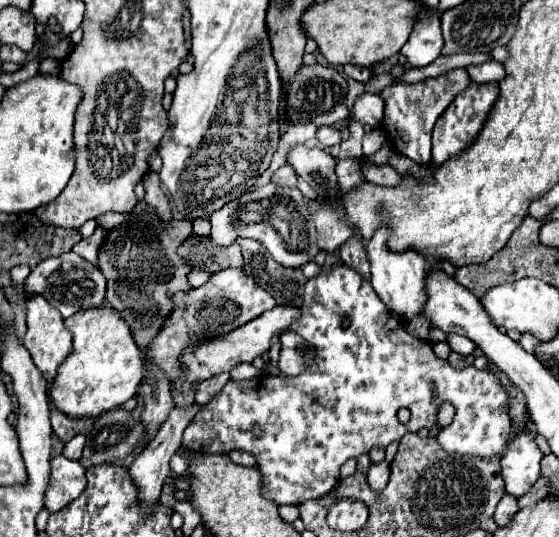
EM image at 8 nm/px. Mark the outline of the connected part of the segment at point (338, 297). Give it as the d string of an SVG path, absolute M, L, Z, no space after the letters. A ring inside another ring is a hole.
M333 267L331 273L323 273L323 275L317 275L313 279L307 281L305 285L305 293L303 293L303 315L299 317L299 321L295 325L291 325L291 331L303 335L307 341L311 341L311 345L315 345L317 349L317 357L315 357L315 365L307 367L301 375L297 377L271 377L271 375L259 375L259 377L253 377L249 381L229 381L223 391L219 395L215 395L207 405L201 407L201 411L195 415L195 421L187 427L187 433L183 433L183 445L193 449L193 451L203 451L203 453L229 453L233 449L241 449L241 451L247 451L251 453L255 459L257 459L257 469L261 471L263 475L263 495L273 499L275 503L279 505L301 505L303 501L307 499L315 499L315 497L323 497L327 495L335 483L339 483L339 467L347 461L347 459L357 459L359 455L365 455L369 453L373 447L381 447L381 449L387 449L393 441L401 441L407 433L419 433L423 427L425 429L433 429L433 425L437 425L437 413L439 413L439 407L449 401L453 407L455 407L455 415L453 415L453 421L451 425L447 427L439 427L437 431L437 441L439 445L443 447L445 453L449 455L471 455L471 457L479 457L479 459L489 459L493 455L499 455L499 463L501 463L501 475L503 475L503 481L505 481L505 491L513 497L521 497L527 493L527 489L537 481L539 477L539 463L543 459L543 453L539 451L539 445L535 441L535 433L533 433L533 425L527 425L525 429L515 429L513 427L513 419L509 415L509 391L505 389L505 385L499 381L499 377L495 373L491 373L489 369L475 369L473 365L471 367L465 367L465 369L455 369L449 365L449 361L445 359L439 359L435 353L433 353L433 345L429 341L423 341L419 337L413 337L407 327L405 327L405 319L401 315L397 315L395 311L391 311L375 293L375 289L371 287L371 283L359 275L355 269L351 267ZM431 383L437 385L437 393L439 397L433 401L431 399ZM401 407L407 407L411 411L411 421L407 425L401 425L399 419L397 419L397 411ZM253 425L259 425L261 427L261 437L257 439L253 433L251 433L251 427Z

